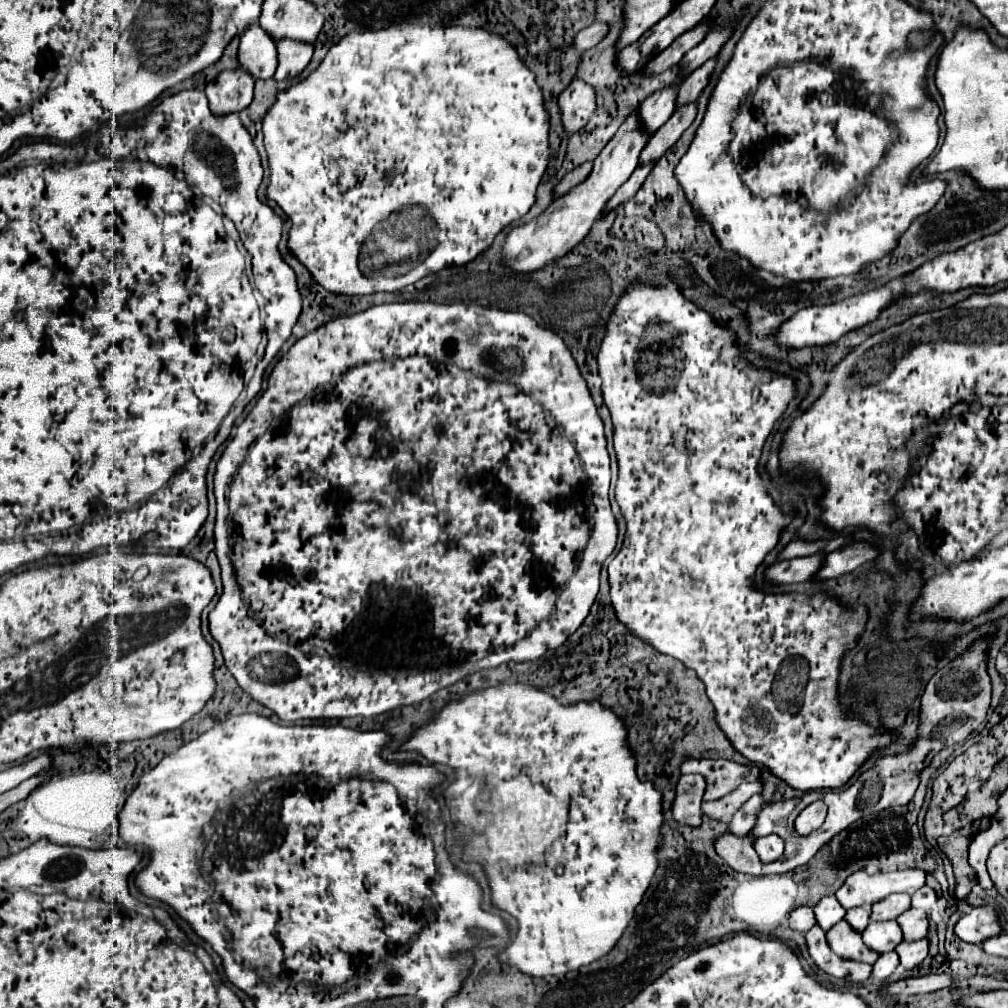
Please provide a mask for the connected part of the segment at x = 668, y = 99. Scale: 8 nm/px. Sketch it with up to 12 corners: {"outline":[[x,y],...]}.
{"outline":[[665,87],[639,105],[643,131],[653,135],[673,115],[677,87]]}

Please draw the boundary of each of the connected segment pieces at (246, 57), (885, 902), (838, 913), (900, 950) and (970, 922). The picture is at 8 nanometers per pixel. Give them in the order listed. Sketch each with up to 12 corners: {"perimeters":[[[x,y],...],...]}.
{"perimeters":[[[259,25],[241,37],[237,59],[253,79],[277,67],[275,41]],[[889,895],[873,905],[873,921],[897,919],[909,907],[909,895]],[[829,895],[815,907],[817,925],[829,931],[845,909]],[[929,941],[899,943],[895,949],[905,969],[913,969],[927,957]],[[979,905],[955,925],[955,935],[979,945],[999,935],[993,907]]]}

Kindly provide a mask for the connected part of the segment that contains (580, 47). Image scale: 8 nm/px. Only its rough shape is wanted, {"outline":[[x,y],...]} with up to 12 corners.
{"outline":[[605,23],[581,29],[573,39],[573,49],[587,51],[607,33]]}

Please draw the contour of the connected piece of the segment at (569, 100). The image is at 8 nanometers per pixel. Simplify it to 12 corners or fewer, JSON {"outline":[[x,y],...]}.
{"outline":[[575,79],[557,105],[563,129],[575,133],[595,111],[595,91]]}

